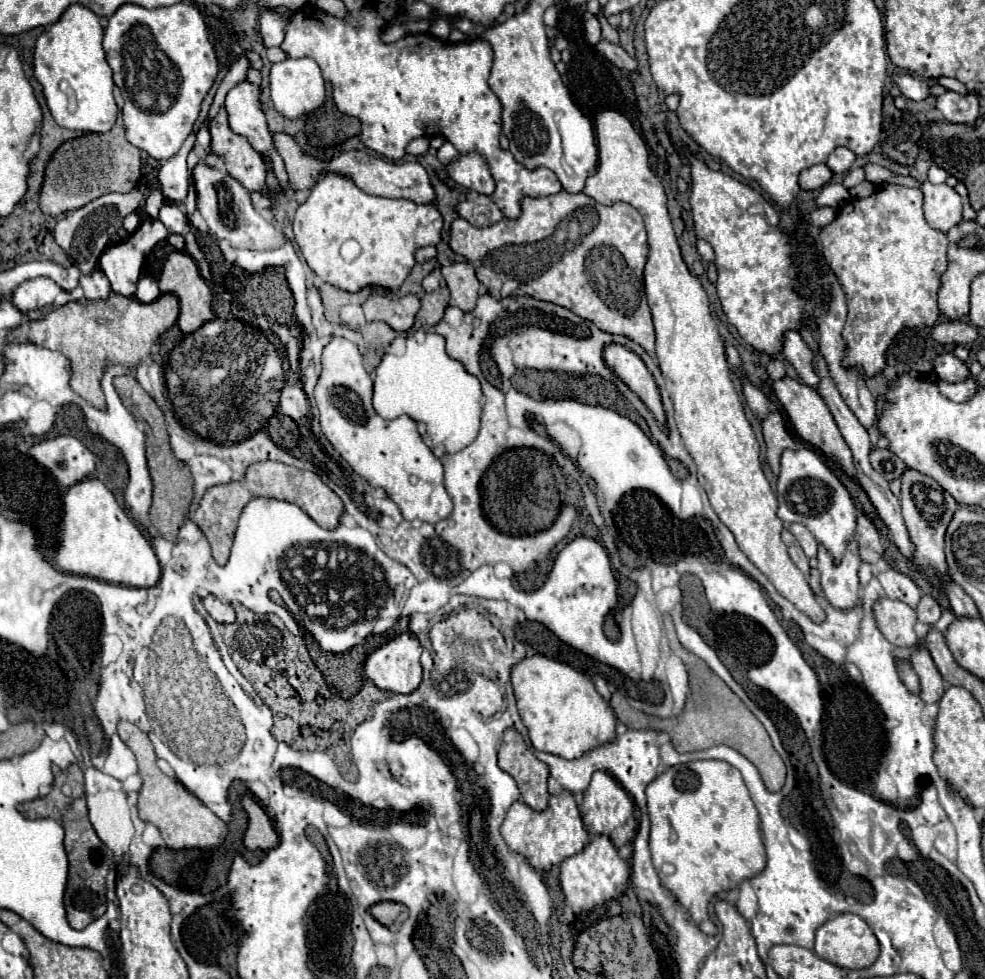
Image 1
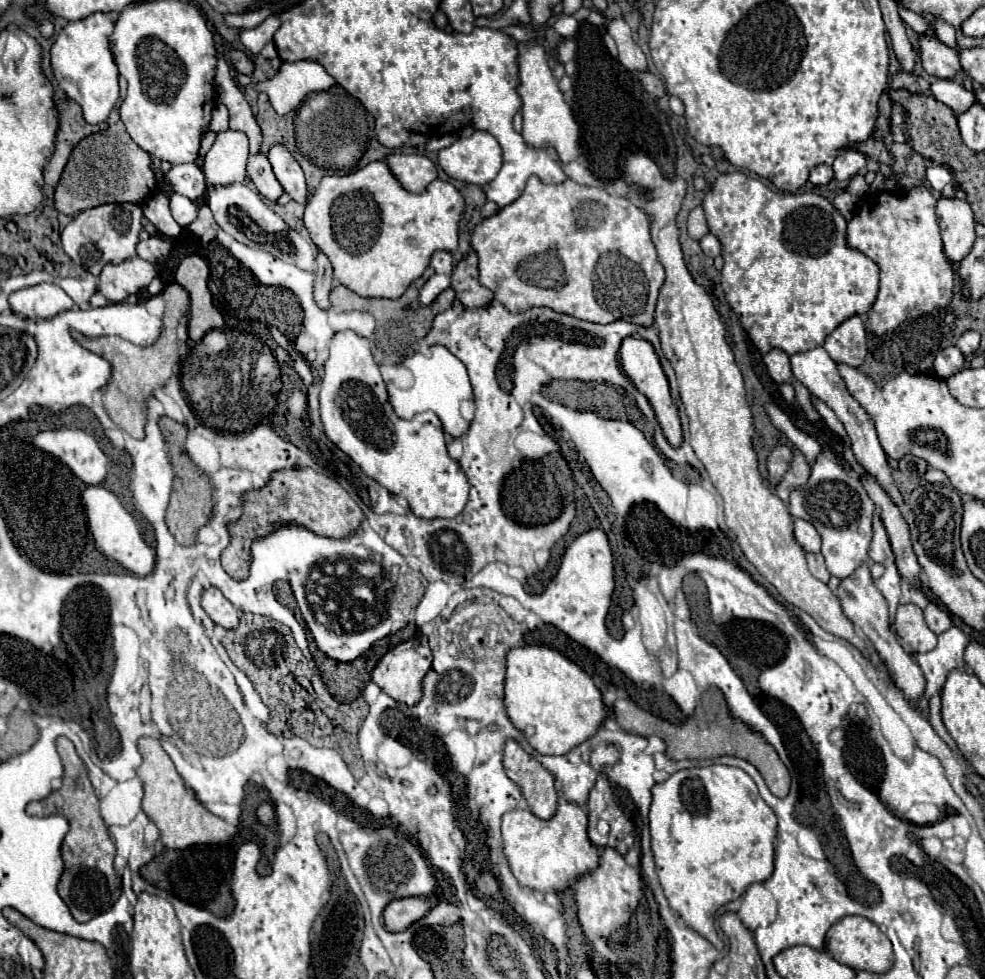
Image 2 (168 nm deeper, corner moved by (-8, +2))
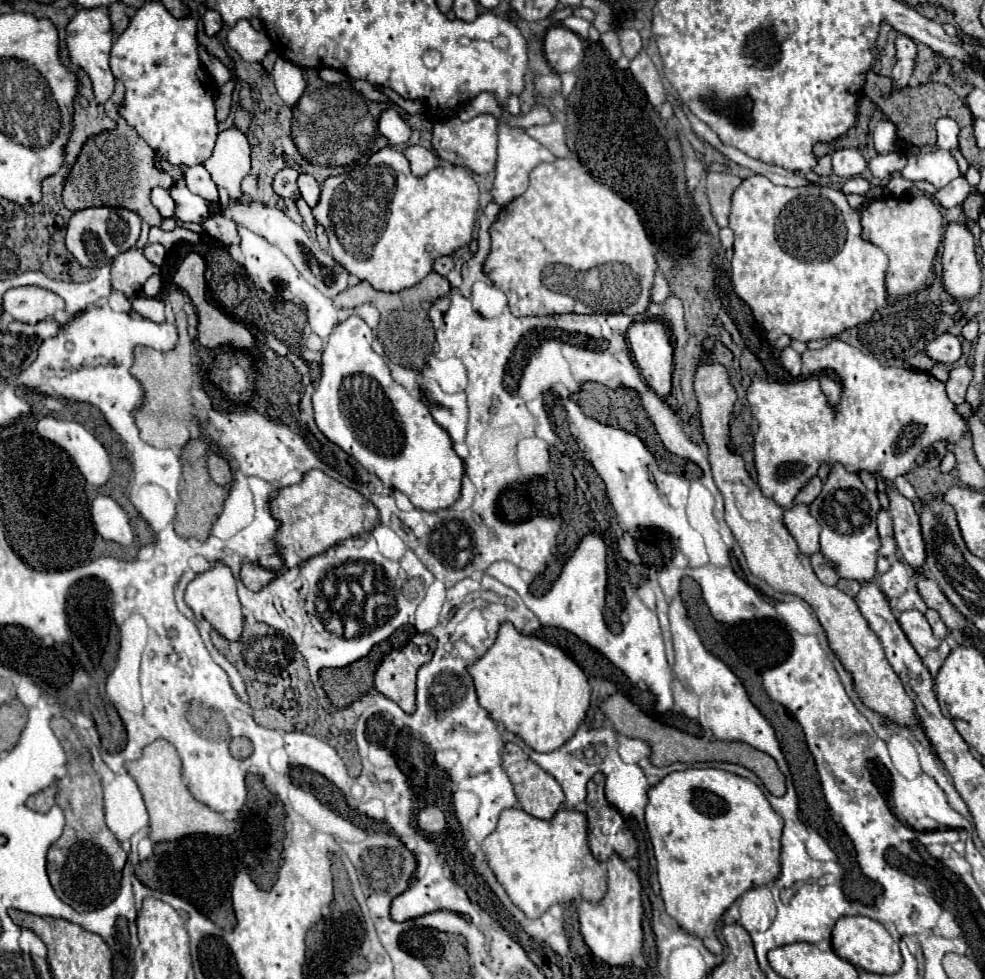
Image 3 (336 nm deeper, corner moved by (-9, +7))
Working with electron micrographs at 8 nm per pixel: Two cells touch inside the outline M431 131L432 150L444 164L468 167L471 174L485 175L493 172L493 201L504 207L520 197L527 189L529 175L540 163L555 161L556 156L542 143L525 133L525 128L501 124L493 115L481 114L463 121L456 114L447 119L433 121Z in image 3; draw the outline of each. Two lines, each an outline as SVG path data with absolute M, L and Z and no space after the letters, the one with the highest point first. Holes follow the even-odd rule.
M456 114L447 119L433 121L431 131L432 150L444 164L468 167L471 174L485 175L495 172L497 162L497 139L499 120L493 115L481 114L469 121L463 121Z
M498 124L497 139L497 162L495 165L495 178L493 180L493 189L491 195L493 201L504 207L520 197L527 189L529 184L529 175L540 163L555 161L556 156L548 150L542 143L530 137L525 133L525 128L508 126L507 124Z

